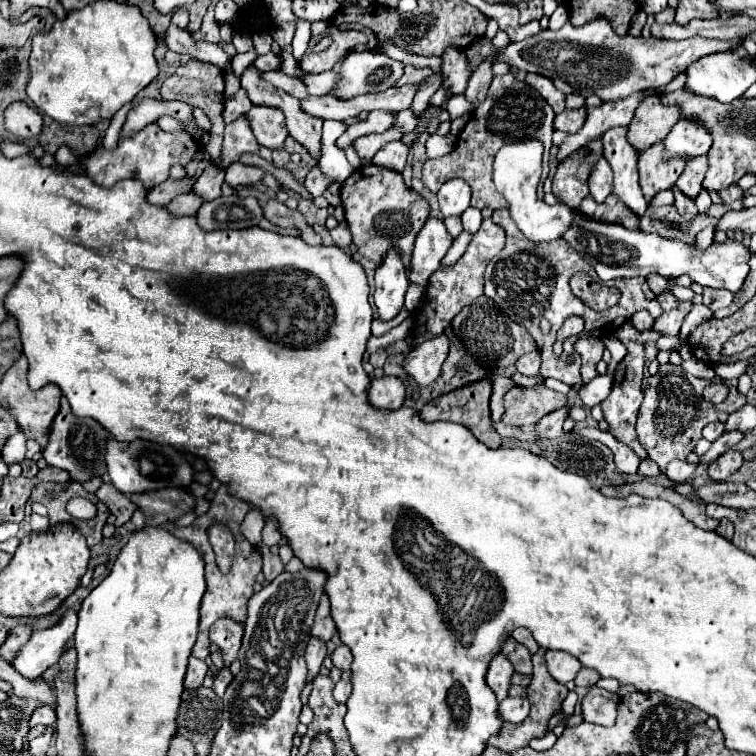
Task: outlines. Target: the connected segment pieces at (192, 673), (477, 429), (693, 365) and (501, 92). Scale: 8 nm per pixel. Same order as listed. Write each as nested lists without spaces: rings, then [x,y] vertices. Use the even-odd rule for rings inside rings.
[[[189,657],[189,667],[187,667],[187,675],[185,675],[185,687],[187,689],[199,689],[203,685],[207,673],[207,663],[195,657]]]
[[[479,381],[475,385],[463,387],[463,389],[455,389],[443,397],[439,397],[437,401],[427,403],[421,409],[421,419],[423,421],[457,421],[461,425],[465,425],[469,431],[473,431],[473,435],[485,443],[487,447],[499,447],[499,435],[495,433],[495,429],[491,427],[491,413],[489,413],[489,397],[491,397],[491,381]]]
[[[695,358],[684,361],[681,366],[685,372],[690,373],[697,378],[710,380],[716,376],[711,365],[707,365],[707,363],[703,363],[703,361],[699,361]]]
[[[511,73],[497,75],[489,87],[487,99],[483,101],[483,105],[479,105],[475,109],[475,115],[471,115],[469,123],[461,131],[455,149],[441,159],[429,159],[425,163],[425,167],[423,167],[425,187],[431,189],[433,193],[437,193],[445,181],[461,177],[473,189],[473,207],[477,207],[477,209],[507,207],[505,197],[501,197],[501,193],[497,193],[493,183],[493,157],[509,141],[539,139],[543,143],[544,155],[543,172],[538,185],[537,196],[539,199],[543,199],[545,193],[542,185],[550,171],[549,156],[552,147],[553,117],[555,117],[555,113],[549,107],[549,103],[545,103],[545,99],[537,91],[533,91],[533,87],[515,79]]]

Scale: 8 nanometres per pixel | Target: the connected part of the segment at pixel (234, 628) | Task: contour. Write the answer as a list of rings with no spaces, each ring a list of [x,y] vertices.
[[[217,619],[211,625],[211,641],[221,649],[225,667],[231,665],[231,661],[237,657],[243,637],[243,625],[235,623],[233,619]]]

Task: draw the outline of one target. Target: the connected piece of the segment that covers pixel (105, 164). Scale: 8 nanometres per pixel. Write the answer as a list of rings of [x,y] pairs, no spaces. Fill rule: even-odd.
[[[151,123],[151,125],[145,125],[145,129],[141,129],[133,137],[121,139],[117,149],[113,149],[113,151],[105,151],[103,147],[99,147],[97,153],[87,157],[83,163],[87,167],[87,175],[97,185],[111,187],[121,179],[133,179],[135,177],[145,185],[145,189],[151,189],[157,183],[167,181],[171,165],[175,165],[175,163],[187,165],[199,147],[201,145],[197,141],[193,141],[193,137],[189,133],[183,133],[183,131],[167,133],[167,131],[159,129],[157,123]]]

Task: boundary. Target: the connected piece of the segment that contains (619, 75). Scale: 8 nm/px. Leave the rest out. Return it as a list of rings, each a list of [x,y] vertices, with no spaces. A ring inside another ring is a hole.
[[[597,17],[583,27],[575,27],[567,21],[559,31],[541,31],[519,43],[509,43],[505,49],[495,49],[491,41],[481,39],[477,41],[477,45],[471,45],[465,53],[473,67],[477,67],[485,59],[495,57],[497,61],[507,61],[515,69],[549,77],[553,85],[565,95],[597,95],[603,101],[619,101],[635,91],[665,87],[703,55],[717,51],[733,51],[737,47],[739,41],[717,41],[701,37],[691,37],[683,41],[631,35],[619,37],[613,33],[611,23],[607,19]]]

